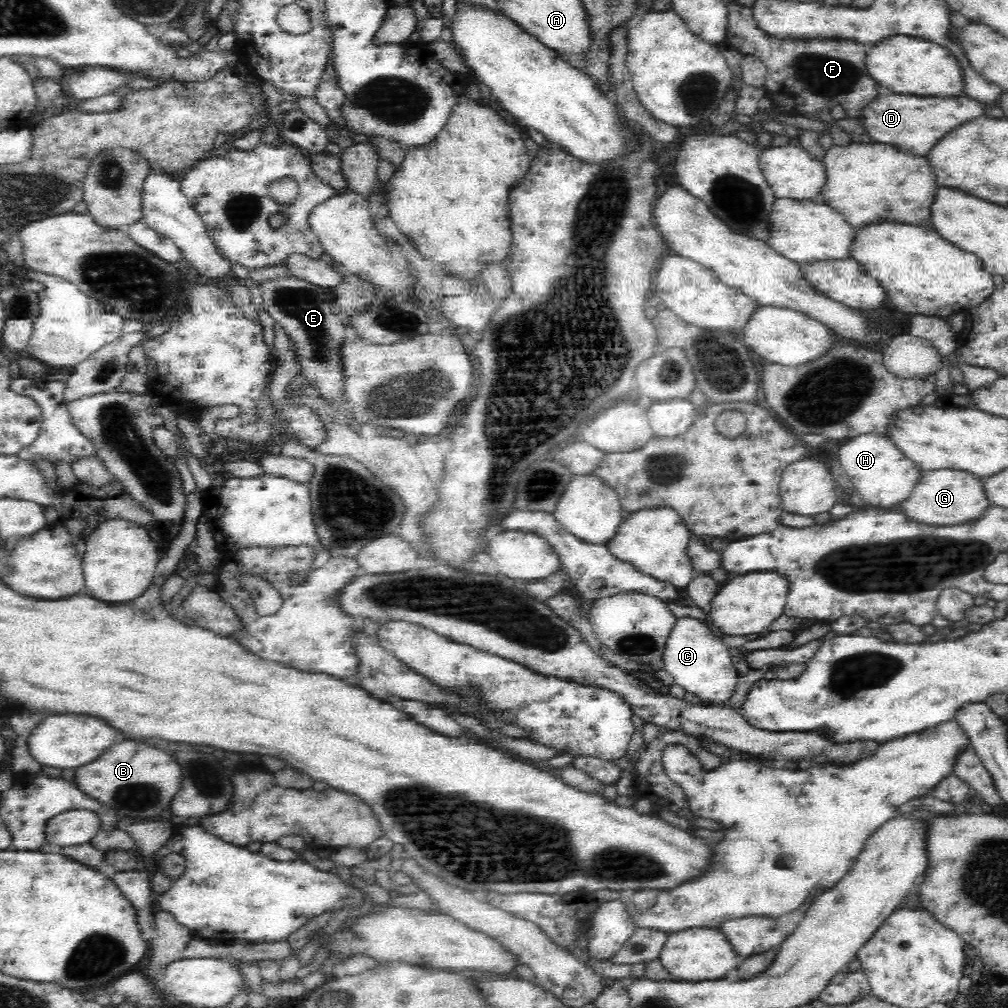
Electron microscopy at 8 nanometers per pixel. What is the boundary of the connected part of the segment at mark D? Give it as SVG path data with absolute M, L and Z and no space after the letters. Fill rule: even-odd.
M888 94L876 98L862 110L864 130L870 134L874 142L880 144L896 144L900 150L926 156L926 152L952 128L958 124L984 114L984 105L968 97L942 100L942 98L916 98L904 94Z

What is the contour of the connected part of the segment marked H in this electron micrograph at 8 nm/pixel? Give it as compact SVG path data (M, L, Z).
M859 434L848 439L840 446L837 460L850 478L855 492L864 500L865 506L897 507L911 493L912 486L922 473L919 466L906 458L886 434Z

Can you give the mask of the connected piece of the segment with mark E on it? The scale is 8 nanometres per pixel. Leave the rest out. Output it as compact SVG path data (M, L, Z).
M292 275L269 278L260 281L257 286L260 289L260 294L262 294L265 310L275 320L276 324L282 326L284 332L289 336L290 343L296 354L296 360L299 364L299 370L304 373L304 377L308 381L312 381L313 388L317 388L323 398L338 395L341 390L341 368L339 368L339 364L337 363L337 350L342 341L345 340L345 326L341 323L333 302L328 303L326 293L324 293L326 289Z

